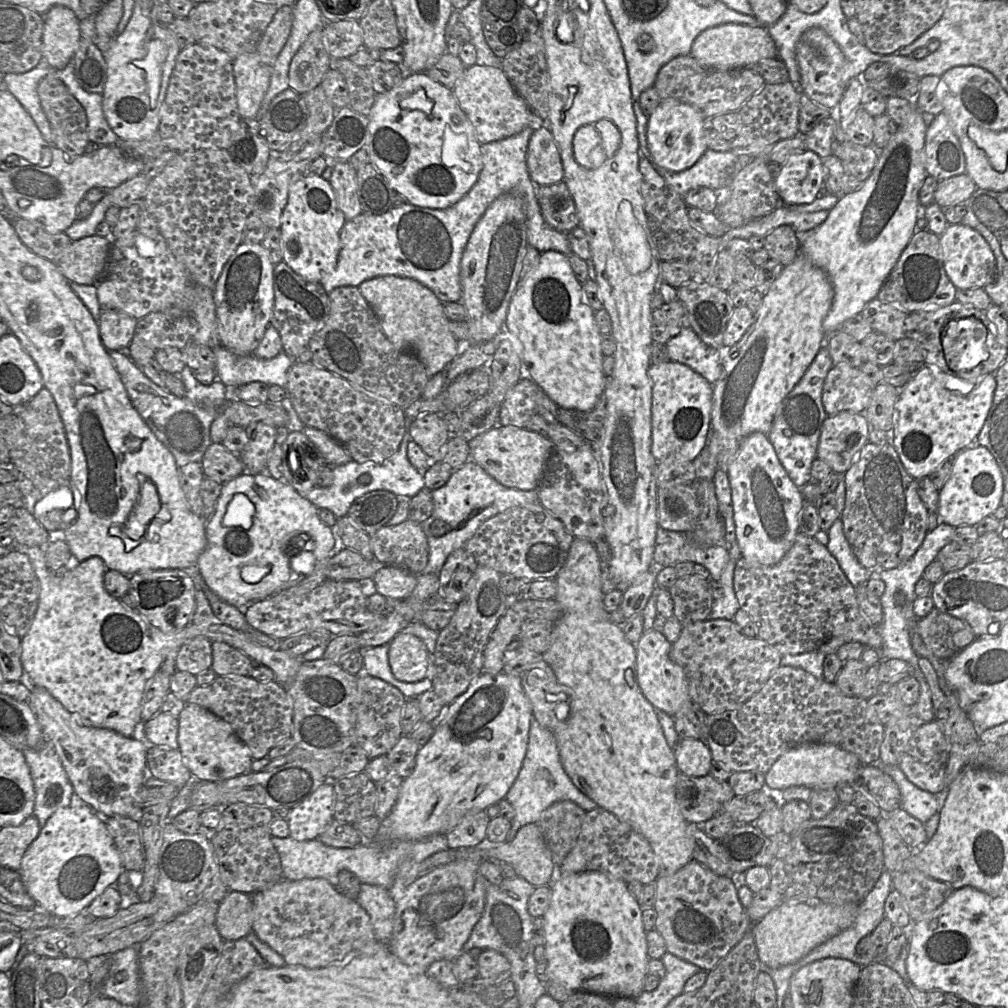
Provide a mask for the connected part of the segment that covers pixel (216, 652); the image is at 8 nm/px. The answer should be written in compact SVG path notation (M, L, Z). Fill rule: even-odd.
M212 642L212 670L217 676L250 676L252 660L225 642Z

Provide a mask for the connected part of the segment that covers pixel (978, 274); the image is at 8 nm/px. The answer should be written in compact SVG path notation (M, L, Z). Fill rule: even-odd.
M962 223L950 224L940 235L942 262L950 281L957 289L984 288L996 278L996 259L994 253L975 229Z

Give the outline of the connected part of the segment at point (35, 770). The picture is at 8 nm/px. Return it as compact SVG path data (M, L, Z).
M47 739L39 749L22 752L35 787L33 815L42 829L57 810L70 807L74 789L53 744Z

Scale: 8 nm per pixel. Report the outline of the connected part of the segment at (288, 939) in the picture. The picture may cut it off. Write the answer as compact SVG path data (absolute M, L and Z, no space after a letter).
M323 878L301 880L282 879L273 886L251 895L254 932L260 940L280 954L286 965L306 968L325 967L342 960L354 950L361 950L377 942L370 917L357 901L342 895L336 887Z

